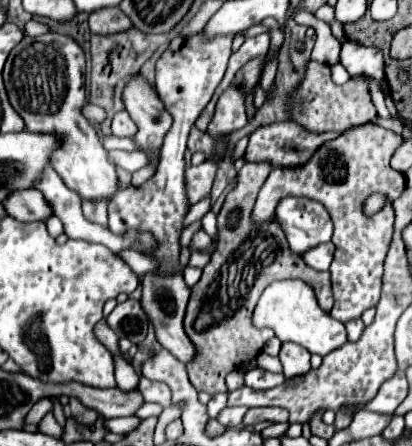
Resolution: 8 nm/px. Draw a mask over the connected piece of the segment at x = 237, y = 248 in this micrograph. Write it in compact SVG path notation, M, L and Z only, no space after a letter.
M246 163L238 171L238 183L228 193L224 207L218 213L218 249L214 251L212 261L204 267L200 281L192 287L192 295L184 317L184 331L198 351L196 359L186 363L188 377L196 391L206 391L210 395L226 393L228 389L224 377L230 371L242 367L244 361L256 357L262 351L264 343L274 337L274 331L270 327L258 329L252 323L252 311L264 287L272 281L302 279L314 289L322 311L328 313L334 305L330 273L320 273L308 267L302 257L290 253L284 231L274 219L262 225L256 225L250 219L256 201L256 191L262 187L268 173L268 163Z

